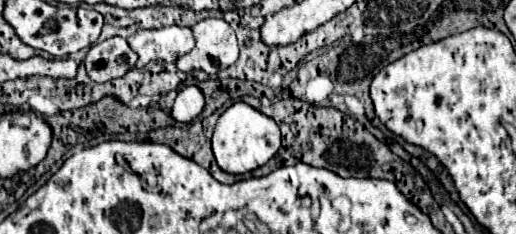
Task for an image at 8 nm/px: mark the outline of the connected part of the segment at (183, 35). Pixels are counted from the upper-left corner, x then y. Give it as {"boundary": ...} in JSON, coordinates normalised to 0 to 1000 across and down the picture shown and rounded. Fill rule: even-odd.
{"boundary":[[[310,115],[310,124],[267,124],[248,158],[248,184],[267,226],[264,286],[279,286],[287,261],[318,261],[337,269],[349,226],[364,226],[372,209],[372,132],[364,115]]]}

